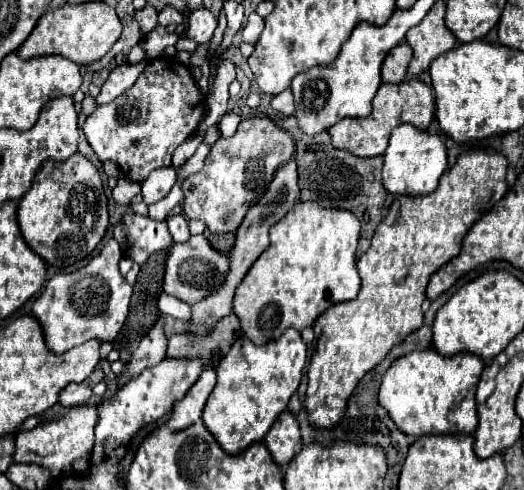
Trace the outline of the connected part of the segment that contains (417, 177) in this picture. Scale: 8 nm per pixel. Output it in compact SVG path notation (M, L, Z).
M399 125L391 133L389 147L383 155L383 185L389 193L427 195L437 189L437 181L447 169L447 147L437 133L415 129L413 125Z

